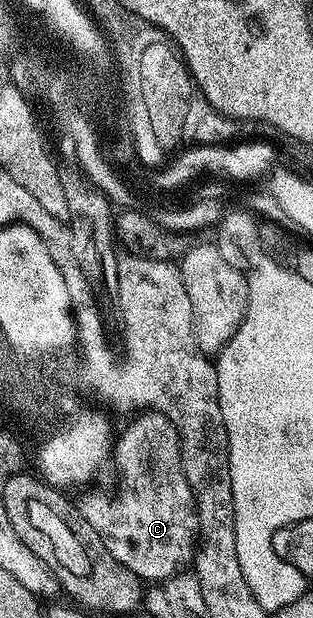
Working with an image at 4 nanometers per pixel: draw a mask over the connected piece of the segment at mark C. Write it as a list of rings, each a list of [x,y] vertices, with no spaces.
[[[153,412],[139,413],[134,420],[119,438],[117,435],[112,446],[112,466],[114,462],[118,469],[118,487],[114,495],[111,498],[86,498],[80,502],[80,509],[88,524],[92,524],[92,528],[96,528],[98,535],[104,539],[107,550],[117,562],[147,583],[161,584],[179,573],[185,562],[187,565],[193,559],[200,538],[198,511],[182,467],[182,445],[172,420]]]

